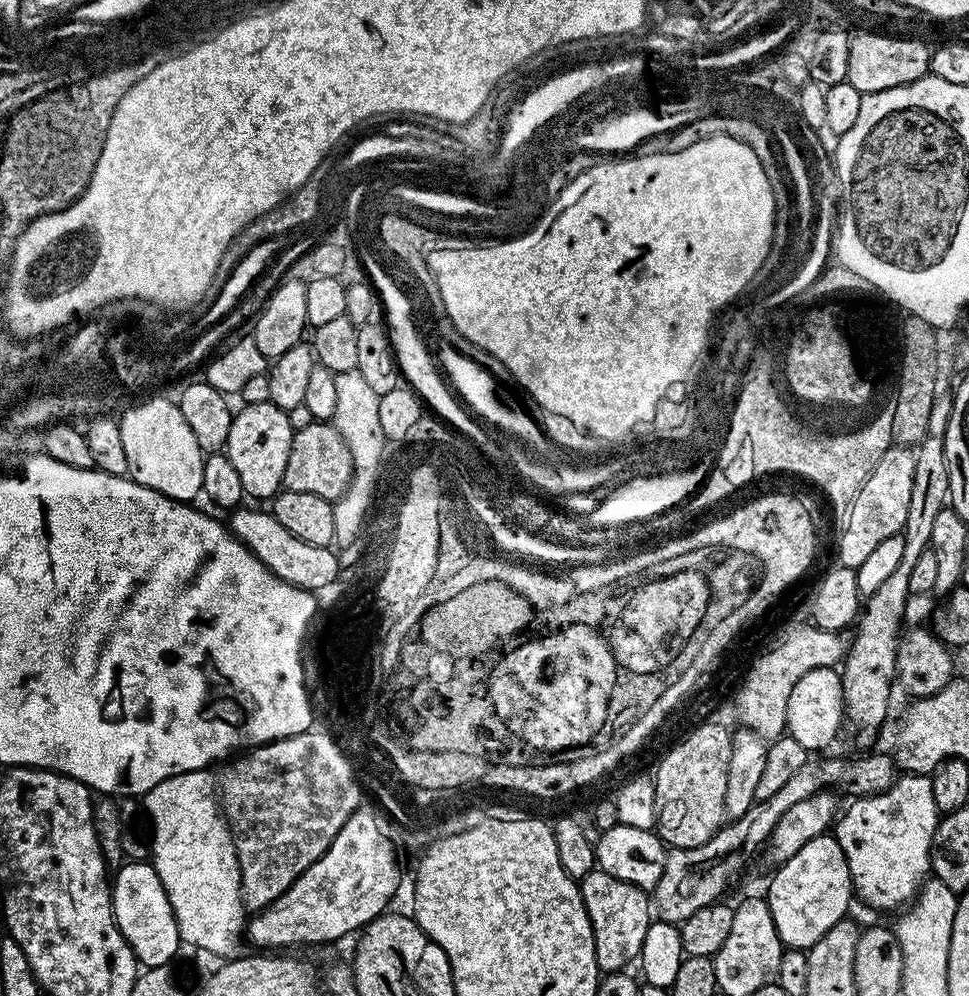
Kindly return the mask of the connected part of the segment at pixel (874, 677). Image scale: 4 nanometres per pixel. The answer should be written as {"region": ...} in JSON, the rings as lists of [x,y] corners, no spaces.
{"region":[[[947,394],[935,397],[929,414],[928,429],[915,449],[914,491],[910,493],[910,514],[906,514],[906,526],[902,533],[902,562],[898,562],[898,570],[894,570],[894,574],[890,574],[890,578],[882,582],[875,594],[867,597],[858,620],[860,634],[856,642],[853,641],[852,651],[847,655],[842,668],[846,720],[849,725],[852,723],[854,727],[860,728],[860,733],[856,736],[860,744],[870,743],[888,716],[888,707],[892,704],[892,683],[895,685],[898,680],[900,646],[902,633],[905,631],[904,615],[908,612],[908,600],[910,601],[910,570],[914,570],[919,555],[929,551],[934,521],[941,509],[949,503],[944,439],[951,413],[952,396]]]}

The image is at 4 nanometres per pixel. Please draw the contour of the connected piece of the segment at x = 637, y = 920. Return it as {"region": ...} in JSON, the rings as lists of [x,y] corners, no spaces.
{"region":[[[599,870],[586,874],[579,881],[579,886],[590,926],[594,930],[596,965],[604,974],[627,969],[627,964],[639,957],[642,942],[646,942],[646,930],[654,920],[649,893],[630,882],[622,882],[622,878],[614,878],[614,874]]]}

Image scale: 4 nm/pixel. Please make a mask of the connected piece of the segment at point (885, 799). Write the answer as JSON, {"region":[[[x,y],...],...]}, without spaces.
{"region":[[[901,775],[890,790],[877,796],[861,796],[851,802],[853,804],[839,817],[834,835],[842,846],[842,854],[846,854],[846,866],[850,870],[855,895],[859,899],[861,896],[870,907],[877,908],[880,912],[888,912],[891,908],[903,909],[905,905],[915,900],[916,893],[924,885],[932,866],[930,846],[934,838],[938,813],[931,775]]]}

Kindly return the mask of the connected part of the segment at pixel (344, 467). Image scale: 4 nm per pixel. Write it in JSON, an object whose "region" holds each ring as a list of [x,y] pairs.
{"region":[[[314,422],[305,428],[293,431],[290,458],[286,458],[283,487],[287,490],[302,490],[302,494],[318,494],[318,498],[339,500],[352,481],[352,459],[350,450],[338,434],[335,426],[328,422]]]}

